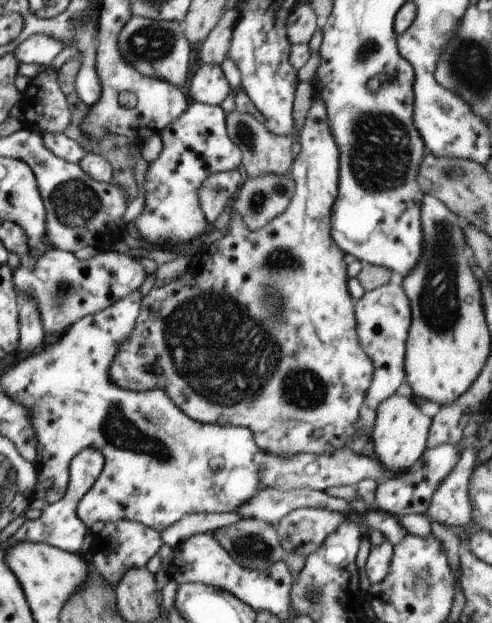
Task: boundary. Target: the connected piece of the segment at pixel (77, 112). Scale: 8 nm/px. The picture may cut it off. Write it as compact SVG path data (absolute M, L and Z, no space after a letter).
M68 60L68 62L64 62L64 64L56 70L56 72L58 72L58 84L60 84L60 90L64 92L64 96L66 96L66 100L68 100L68 110L70 110L70 116L72 116L72 120L70 120L68 128L64 130L64 134L66 134L70 140L76 140L80 146L84 146L86 154L98 154L98 156L102 156L104 160L108 160L108 164L110 164L112 170L114 170L112 184L122 186L122 188L126 190L126 196L128 196L130 202L132 202L132 198L136 196L136 184L134 184L134 180L132 180L132 170L130 170L130 168L132 168L132 160L130 160L130 154L128 154L128 148L126 148L126 146L128 146L128 138L106 134L106 136L100 138L100 140L90 140L90 138L86 138L86 142L80 142L82 136L86 136L82 128L84 128L84 118L86 118L86 114L90 112L90 108L88 108L88 106L78 98L78 94L74 92L74 78L76 78L80 66L82 66L80 60Z

